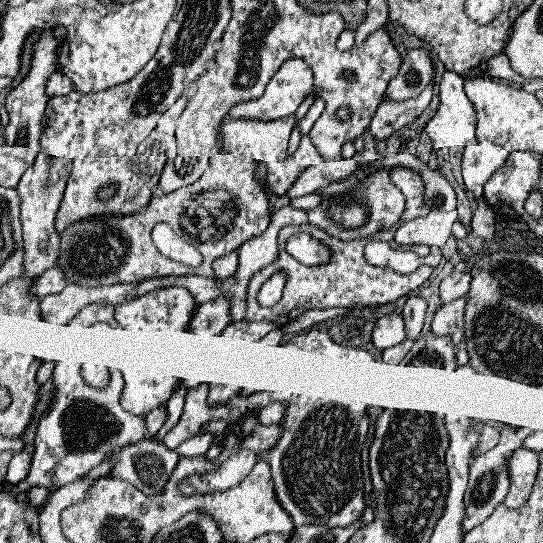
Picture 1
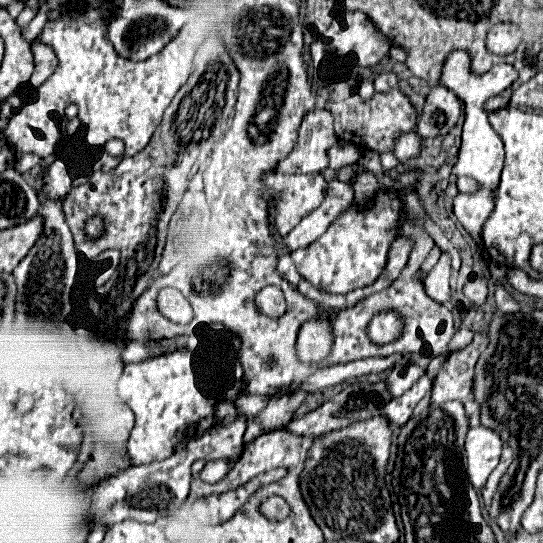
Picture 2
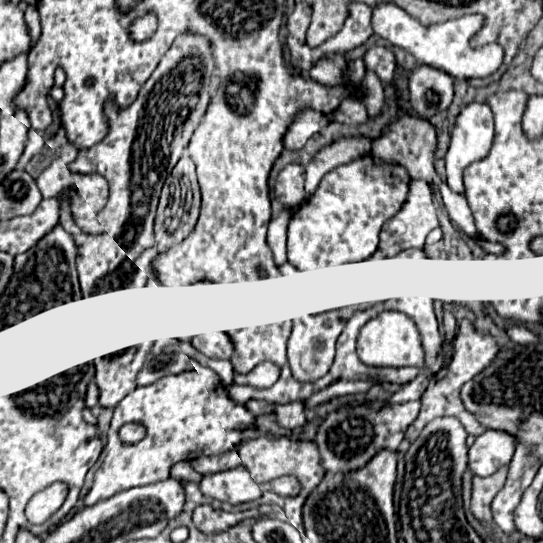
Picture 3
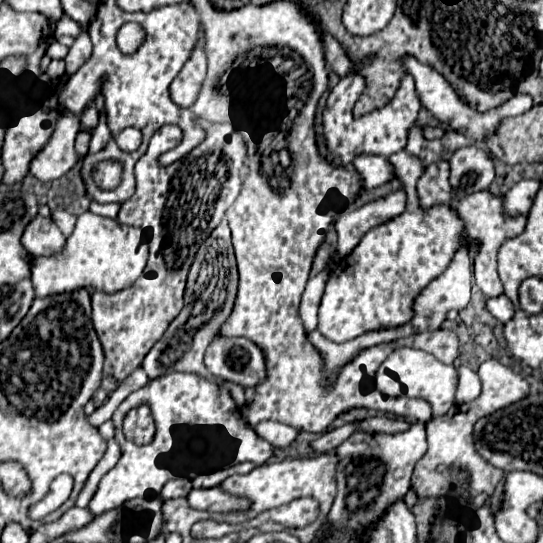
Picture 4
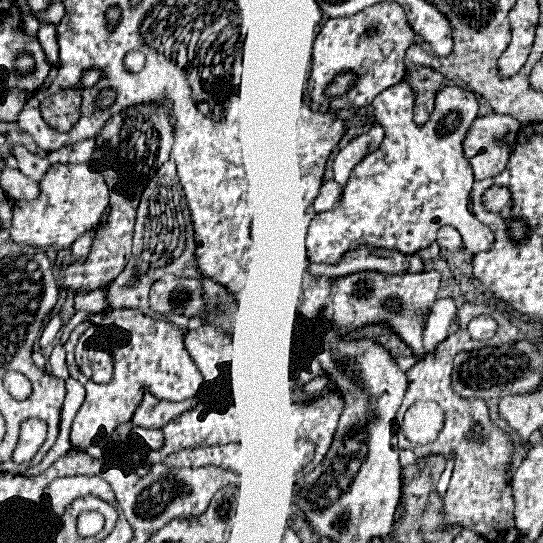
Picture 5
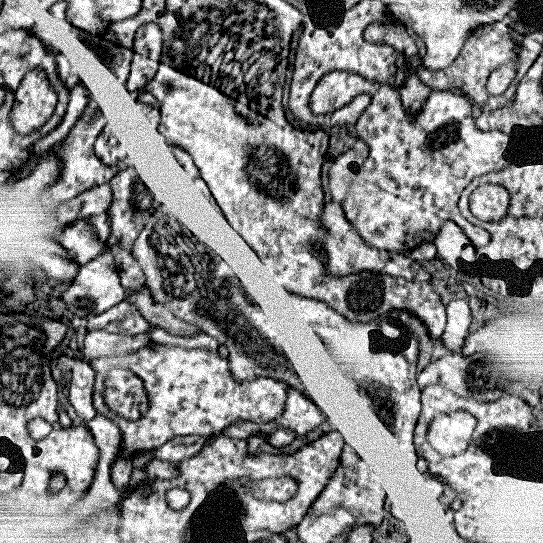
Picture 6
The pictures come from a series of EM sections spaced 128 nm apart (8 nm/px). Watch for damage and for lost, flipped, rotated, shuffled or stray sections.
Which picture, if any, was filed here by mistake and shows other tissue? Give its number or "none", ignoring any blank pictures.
none

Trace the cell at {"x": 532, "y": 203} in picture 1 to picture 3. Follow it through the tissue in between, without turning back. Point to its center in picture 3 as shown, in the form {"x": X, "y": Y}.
{"x": 542, "y": 245}

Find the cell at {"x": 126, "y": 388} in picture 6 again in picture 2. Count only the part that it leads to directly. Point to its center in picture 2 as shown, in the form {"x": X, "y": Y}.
{"x": 136, "y": 201}

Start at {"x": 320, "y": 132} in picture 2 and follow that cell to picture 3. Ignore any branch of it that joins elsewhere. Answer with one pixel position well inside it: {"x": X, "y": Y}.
{"x": 310, "y": 122}

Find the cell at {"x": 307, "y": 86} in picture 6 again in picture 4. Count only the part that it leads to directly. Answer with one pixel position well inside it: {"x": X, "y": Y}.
{"x": 382, "y": 133}

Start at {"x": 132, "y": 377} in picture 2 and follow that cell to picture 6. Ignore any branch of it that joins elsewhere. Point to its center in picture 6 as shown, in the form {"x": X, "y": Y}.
{"x": 191, "y": 392}

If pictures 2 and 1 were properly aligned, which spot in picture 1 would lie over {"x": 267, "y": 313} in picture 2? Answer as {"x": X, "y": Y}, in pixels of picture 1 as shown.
{"x": 263, "y": 257}

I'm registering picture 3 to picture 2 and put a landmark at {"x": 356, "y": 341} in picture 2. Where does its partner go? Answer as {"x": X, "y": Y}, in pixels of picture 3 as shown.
{"x": 354, "y": 357}

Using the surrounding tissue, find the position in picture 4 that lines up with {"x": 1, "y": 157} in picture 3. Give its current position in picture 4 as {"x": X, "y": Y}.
{"x": 25, "y": 188}

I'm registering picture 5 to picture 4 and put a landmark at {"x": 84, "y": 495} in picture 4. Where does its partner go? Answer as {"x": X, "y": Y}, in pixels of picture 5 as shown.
{"x": 49, "y": 435}

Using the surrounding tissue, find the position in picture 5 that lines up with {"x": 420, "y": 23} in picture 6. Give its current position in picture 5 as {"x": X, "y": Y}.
{"x": 428, "y": 17}

